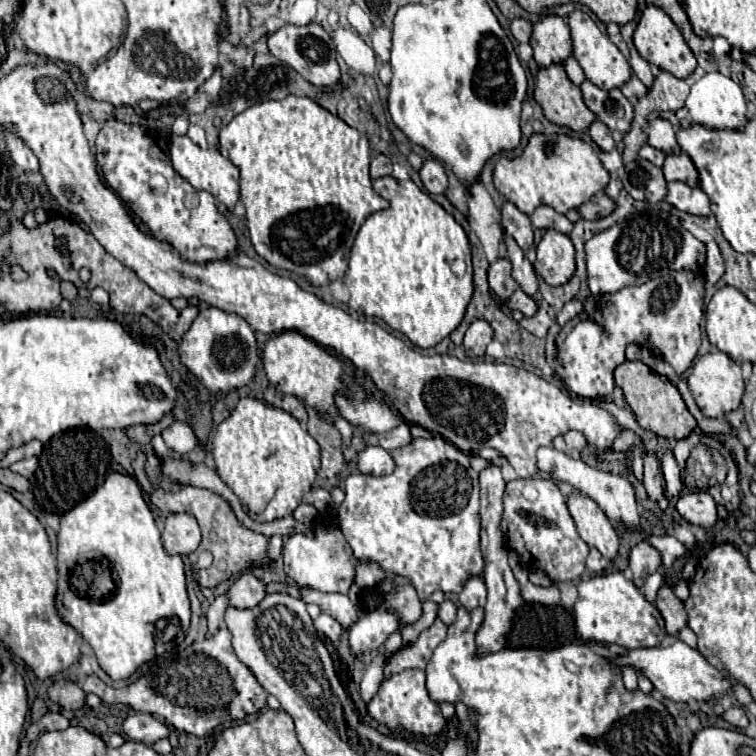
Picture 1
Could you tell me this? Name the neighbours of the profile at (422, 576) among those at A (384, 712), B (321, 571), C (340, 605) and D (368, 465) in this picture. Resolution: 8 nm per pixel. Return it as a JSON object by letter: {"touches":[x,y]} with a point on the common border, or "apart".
{"A":"apart","B":{"touches":[346,541]},"C":"apart","D":{"touches":[380,475]}}

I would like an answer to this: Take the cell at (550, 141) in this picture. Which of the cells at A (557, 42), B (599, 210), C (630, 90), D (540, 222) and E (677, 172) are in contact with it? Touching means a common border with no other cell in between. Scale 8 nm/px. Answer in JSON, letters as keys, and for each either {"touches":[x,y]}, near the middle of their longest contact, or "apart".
{"A":"apart","B":{"touches":[588,199]},"C":"apart","D":{"touches":[548,206]},"E":"apart"}

